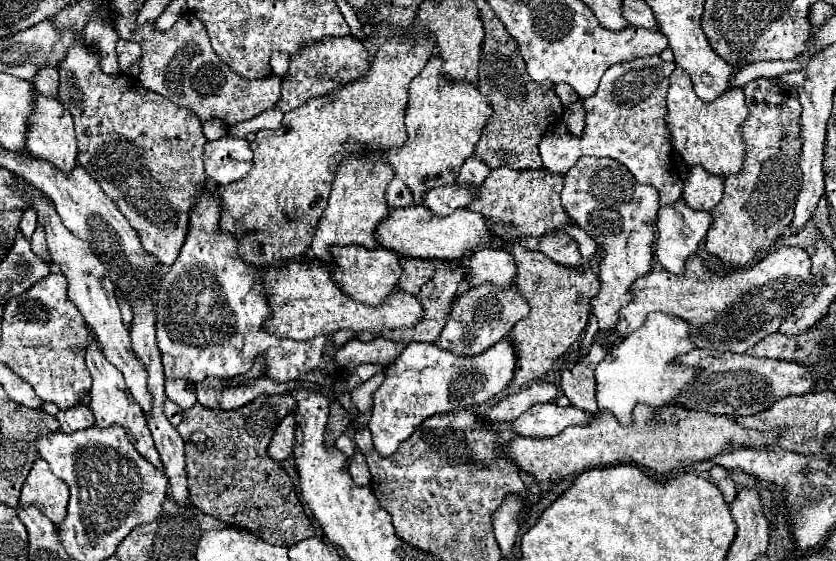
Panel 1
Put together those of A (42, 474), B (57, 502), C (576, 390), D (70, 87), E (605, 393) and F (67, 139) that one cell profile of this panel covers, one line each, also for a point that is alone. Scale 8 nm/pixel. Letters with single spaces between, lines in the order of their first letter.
A B
C
D
E
F

